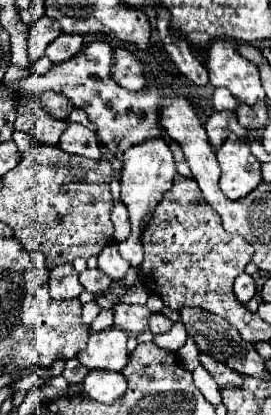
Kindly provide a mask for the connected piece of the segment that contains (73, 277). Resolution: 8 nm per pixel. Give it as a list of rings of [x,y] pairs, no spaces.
[[[72,265],[54,267],[50,271],[48,287],[54,299],[76,299],[84,291],[84,287],[78,281],[78,273],[74,271]]]

